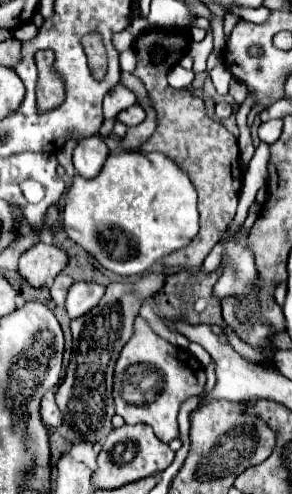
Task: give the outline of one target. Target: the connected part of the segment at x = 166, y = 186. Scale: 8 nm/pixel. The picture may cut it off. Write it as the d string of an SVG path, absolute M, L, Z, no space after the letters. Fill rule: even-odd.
M93 135L79 141L73 165L79 175L65 199L63 229L105 269L121 277L139 275L157 259L189 245L197 235L197 191L183 169L163 153L113 151L109 155L101 137Z

